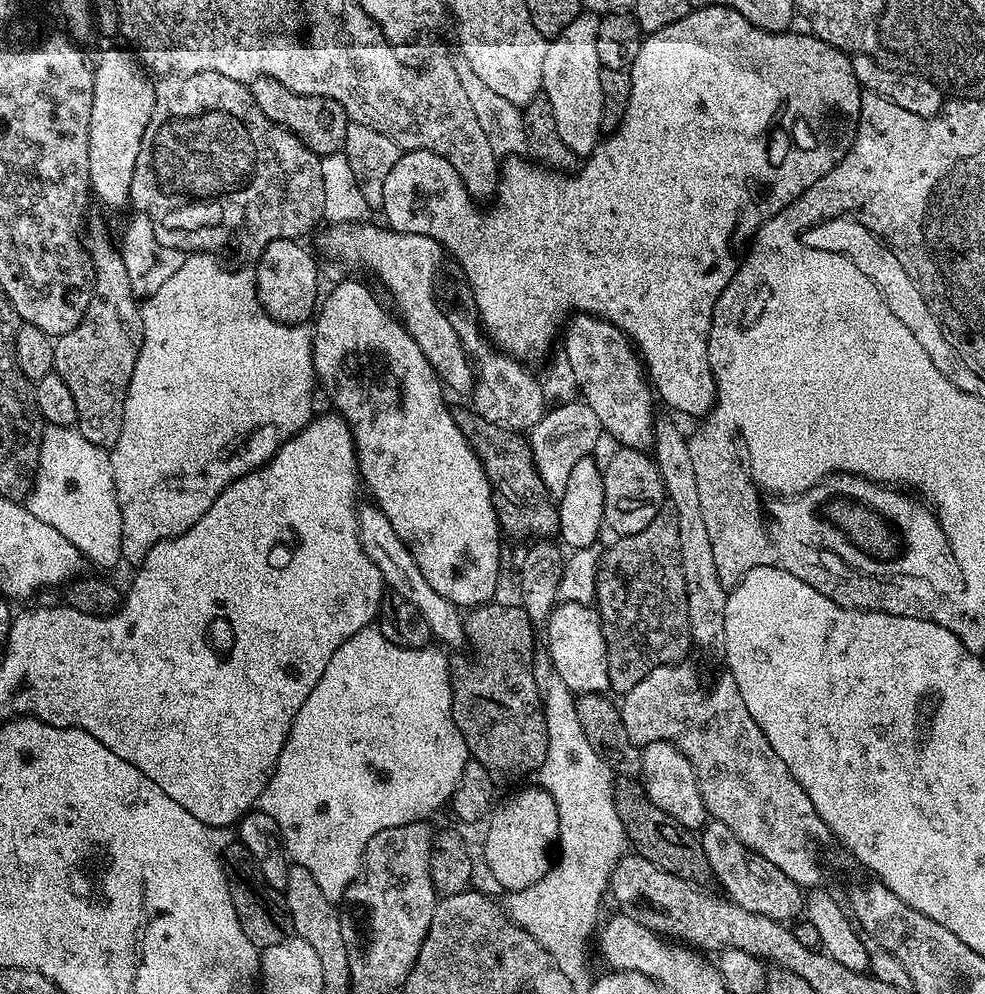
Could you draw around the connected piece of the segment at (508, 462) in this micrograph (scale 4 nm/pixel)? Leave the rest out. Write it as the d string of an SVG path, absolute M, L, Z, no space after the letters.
M471 407L456 408L454 412L458 430L476 452L476 457L486 470L486 478L492 487L494 511L505 537L530 536L529 538L552 538L560 530L560 510L544 485L532 459L529 441L519 432L500 428L486 422Z

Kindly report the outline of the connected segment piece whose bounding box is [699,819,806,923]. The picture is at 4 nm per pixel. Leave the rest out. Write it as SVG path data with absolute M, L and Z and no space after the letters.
M709 819L699 833L700 845L706 854L708 871L721 884L723 895L754 914L764 914L780 923L799 919L806 906L806 898L799 884L795 884L774 862L766 862L757 852L751 852L722 822Z

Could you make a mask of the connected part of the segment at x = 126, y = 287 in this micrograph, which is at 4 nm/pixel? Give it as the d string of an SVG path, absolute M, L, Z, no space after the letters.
M90 224L83 237L96 275L90 306L74 330L55 337L53 369L62 382L70 386L74 406L78 409L75 427L80 429L82 438L110 450L118 442L118 434L122 434L124 399L134 374L134 362L138 362L142 350L144 331L140 304L132 294L130 277L126 274L126 262L122 262L120 251L108 237L107 230L100 224Z

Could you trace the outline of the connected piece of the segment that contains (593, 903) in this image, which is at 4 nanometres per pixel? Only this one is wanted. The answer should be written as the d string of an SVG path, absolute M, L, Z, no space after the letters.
M557 676L555 679L551 680L550 684L547 684L546 690L542 694L542 699L544 701L544 720L548 723L548 749L546 750L546 762L542 769L542 777L544 776L542 784L550 795L553 796L554 802L557 804L558 826L560 827L558 855L555 857L551 868L537 884L520 891L509 891L507 893L506 898L508 898L508 904L506 903L506 911L509 918L511 918L515 924L525 928L525 930L558 961L560 967L563 968L567 976L579 978L584 972L584 967L588 964L588 939L590 939L591 936L593 939L594 933L598 928L598 919L596 920L596 915L600 912L600 895L602 895L603 892L605 895L605 893L609 891L614 866L626 852L626 837L624 835L622 822L618 818L618 810L614 810L614 802L612 801L612 781L614 779L614 773L612 769L608 767L608 763L606 763L606 761L604 761L590 746L590 742L582 730L582 722L578 720L578 710L576 709L576 696L567 688L562 678Z

